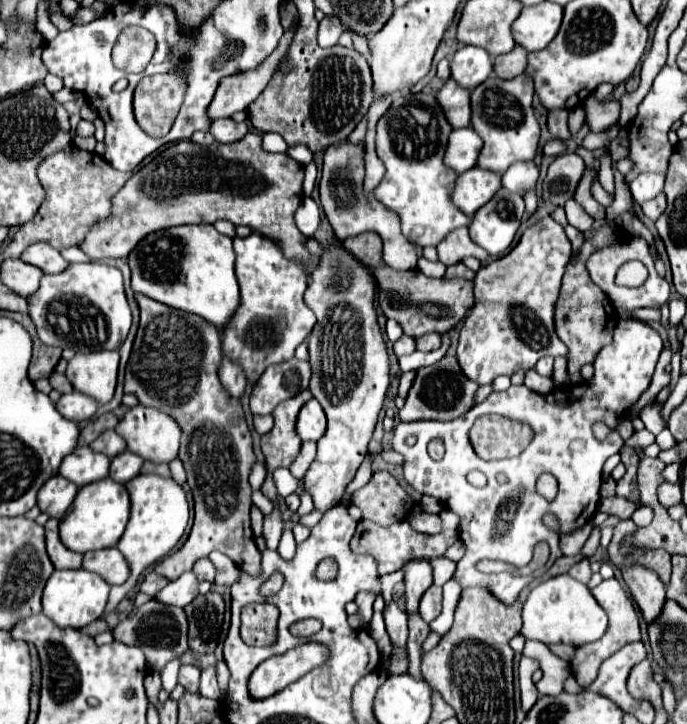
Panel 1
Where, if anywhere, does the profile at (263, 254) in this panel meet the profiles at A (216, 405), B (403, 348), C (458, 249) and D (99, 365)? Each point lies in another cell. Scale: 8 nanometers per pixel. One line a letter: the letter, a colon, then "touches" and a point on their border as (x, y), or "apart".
A: touches (221, 343)
B: apart
C: apart
D: apart

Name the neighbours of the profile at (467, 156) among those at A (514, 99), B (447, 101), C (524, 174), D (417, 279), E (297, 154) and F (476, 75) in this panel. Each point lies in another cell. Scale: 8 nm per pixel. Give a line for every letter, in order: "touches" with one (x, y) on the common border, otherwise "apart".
A: touches (481, 139)
B: touches (461, 127)
C: apart
D: apart
E: apart
F: apart

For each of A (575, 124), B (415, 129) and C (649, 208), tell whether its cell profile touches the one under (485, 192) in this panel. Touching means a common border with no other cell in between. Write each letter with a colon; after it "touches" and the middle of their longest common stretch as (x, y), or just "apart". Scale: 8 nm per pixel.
A: apart
B: touches (454, 201)
C: apart

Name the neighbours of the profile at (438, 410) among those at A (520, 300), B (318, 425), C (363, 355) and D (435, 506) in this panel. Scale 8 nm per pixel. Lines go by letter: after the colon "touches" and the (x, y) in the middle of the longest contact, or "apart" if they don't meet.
A: touches (463, 372)
B: apart
C: apart
D: apart

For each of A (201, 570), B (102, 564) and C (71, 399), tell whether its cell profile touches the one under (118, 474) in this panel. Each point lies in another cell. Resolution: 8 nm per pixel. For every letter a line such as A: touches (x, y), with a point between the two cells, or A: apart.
A: apart
B: apart
C: apart

